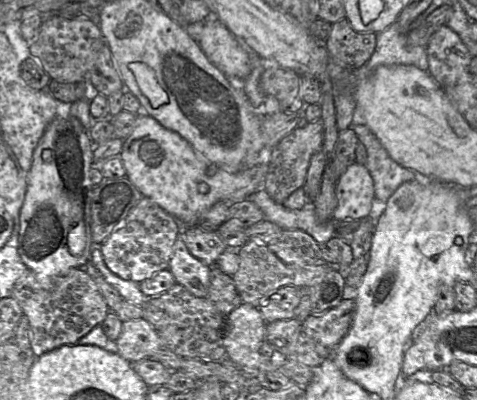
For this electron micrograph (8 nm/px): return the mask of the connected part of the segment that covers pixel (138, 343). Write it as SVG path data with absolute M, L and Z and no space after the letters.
M144 318L124 321L116 344L117 353L130 363L150 359L163 347L157 331Z

